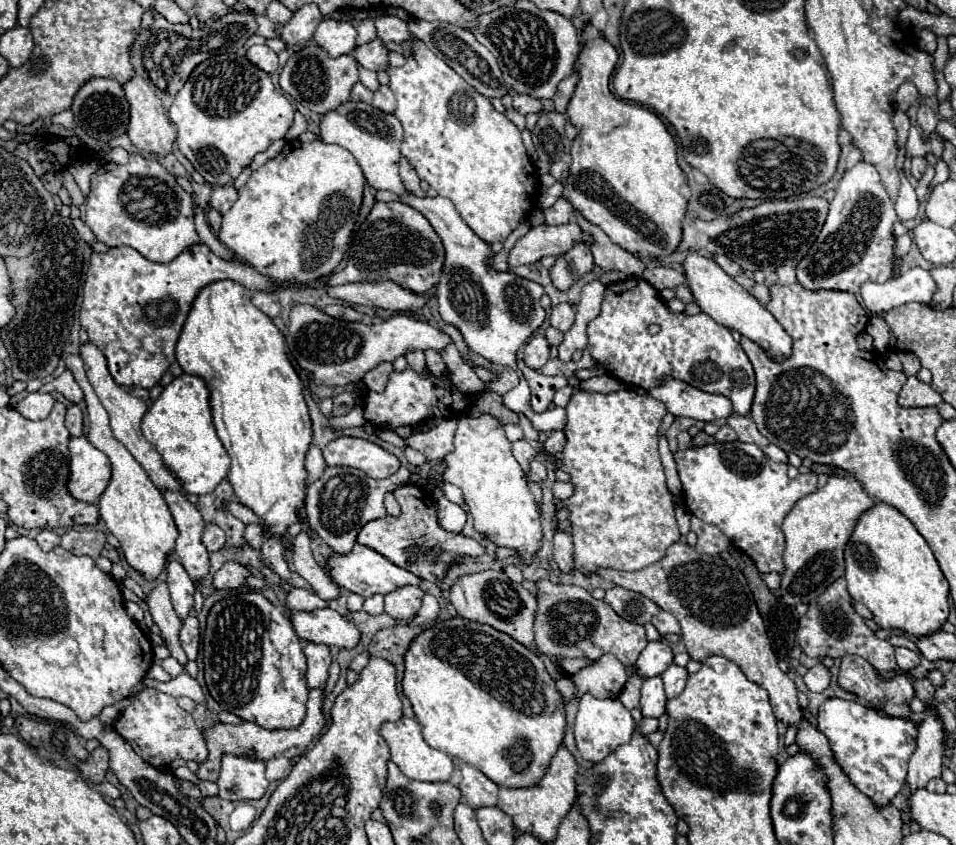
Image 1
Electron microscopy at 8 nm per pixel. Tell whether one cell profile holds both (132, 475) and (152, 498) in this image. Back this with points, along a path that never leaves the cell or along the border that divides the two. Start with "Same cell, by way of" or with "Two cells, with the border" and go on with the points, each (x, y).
Same cell, by way of (133, 486)

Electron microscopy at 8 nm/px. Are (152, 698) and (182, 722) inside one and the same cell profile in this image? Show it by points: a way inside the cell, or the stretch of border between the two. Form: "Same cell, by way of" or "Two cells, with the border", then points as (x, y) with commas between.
Same cell, by way of (159, 712), (179, 715)

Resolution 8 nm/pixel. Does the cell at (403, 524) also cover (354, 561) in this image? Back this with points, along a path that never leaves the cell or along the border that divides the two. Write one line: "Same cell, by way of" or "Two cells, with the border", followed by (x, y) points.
Two cells, with the border (357, 542), (360, 545), (366, 545), (366, 547), (374, 549), (380, 555), (384, 555), (386, 559), (392, 561), (394, 565), (408, 571)

